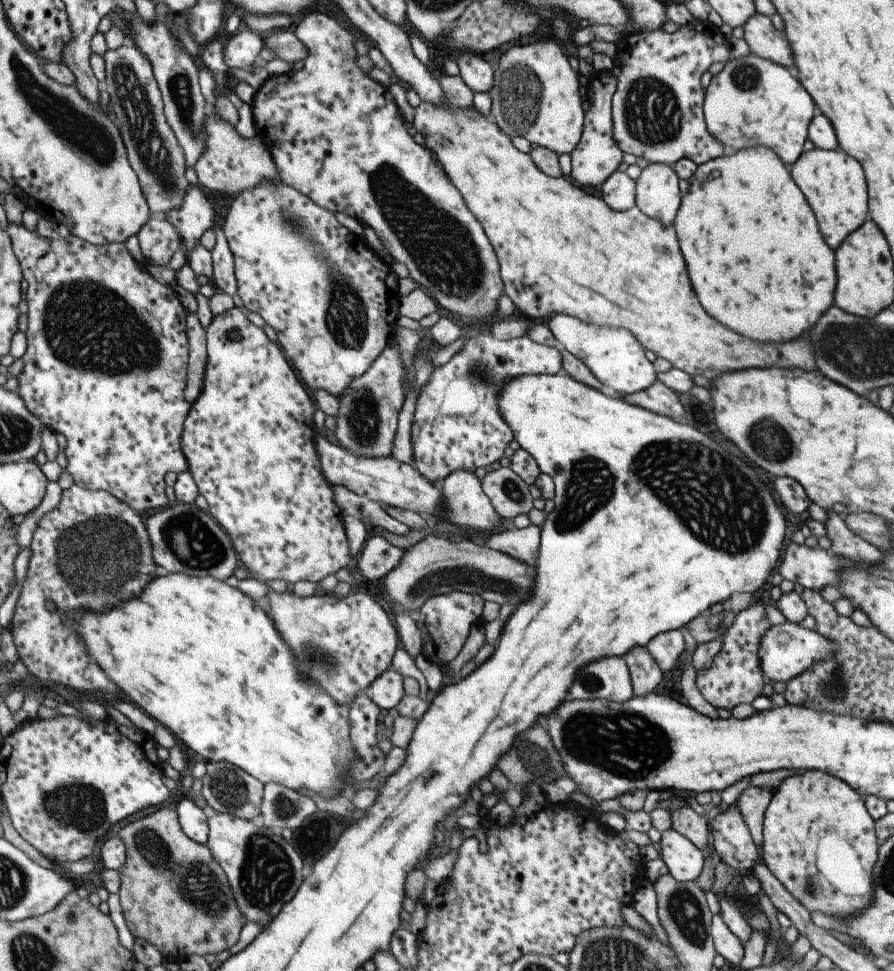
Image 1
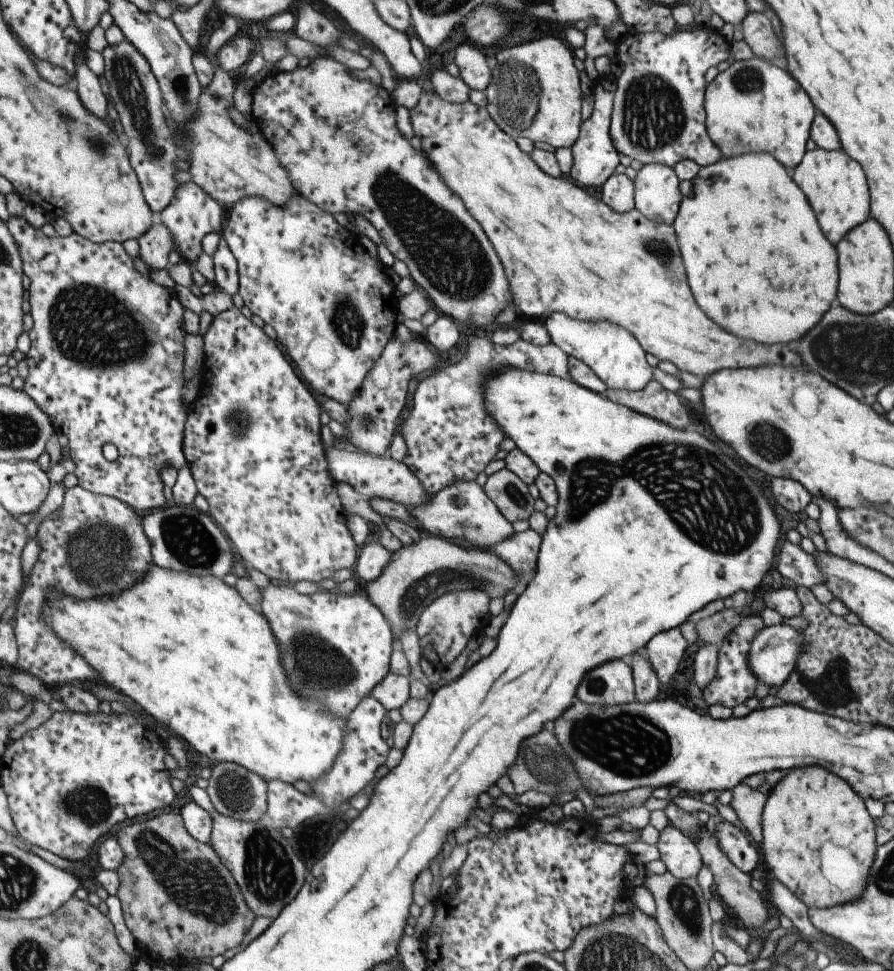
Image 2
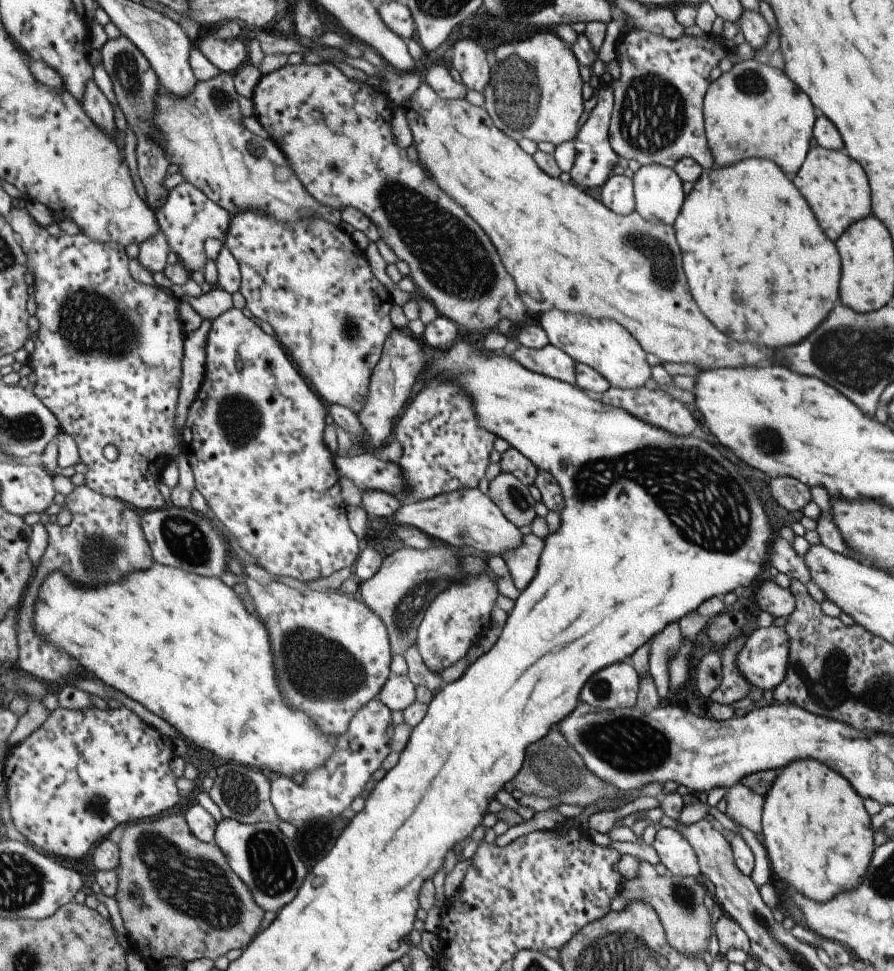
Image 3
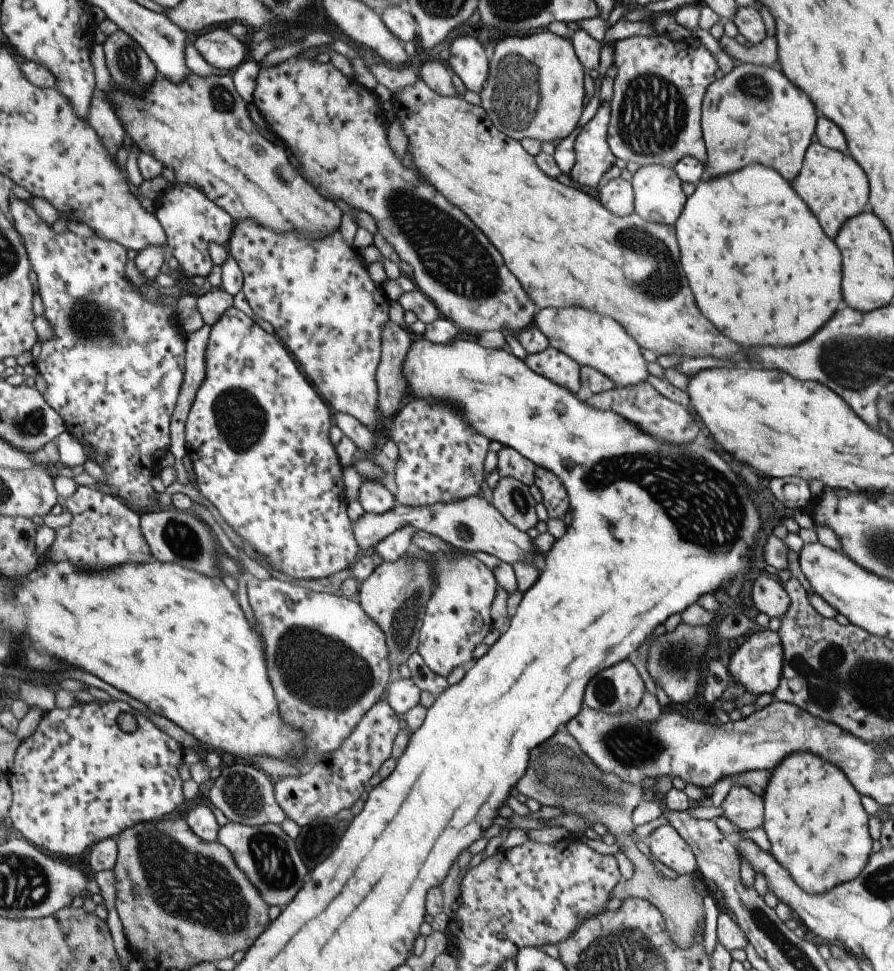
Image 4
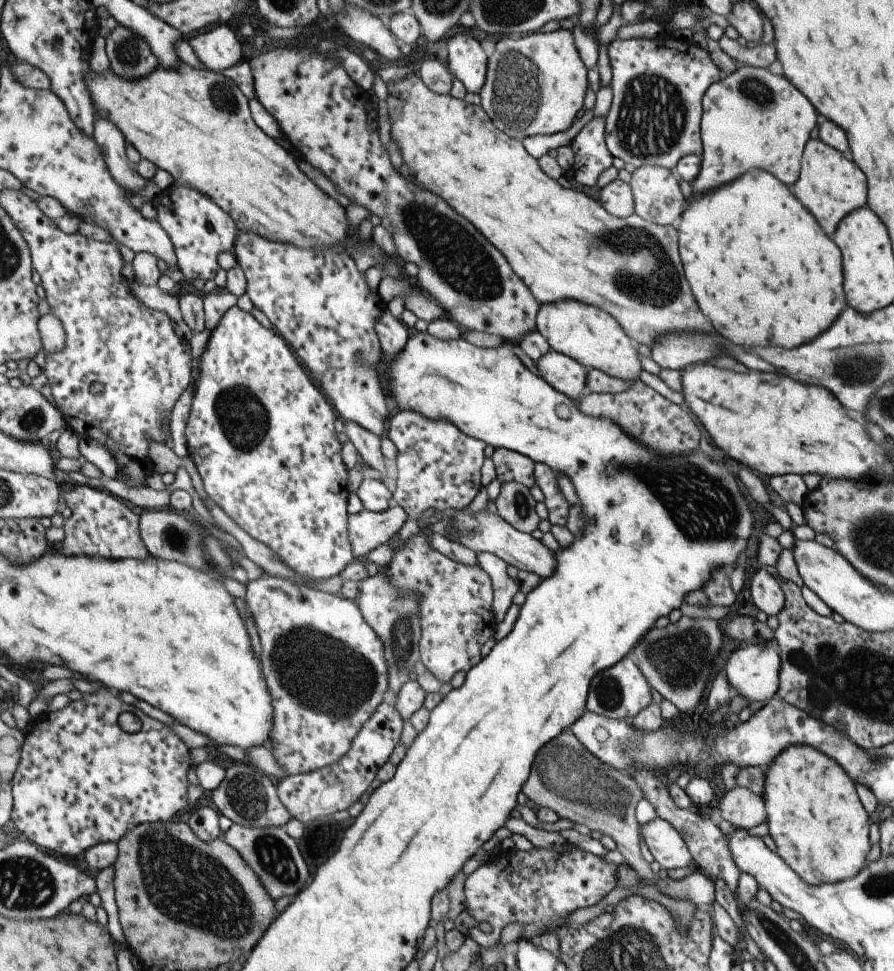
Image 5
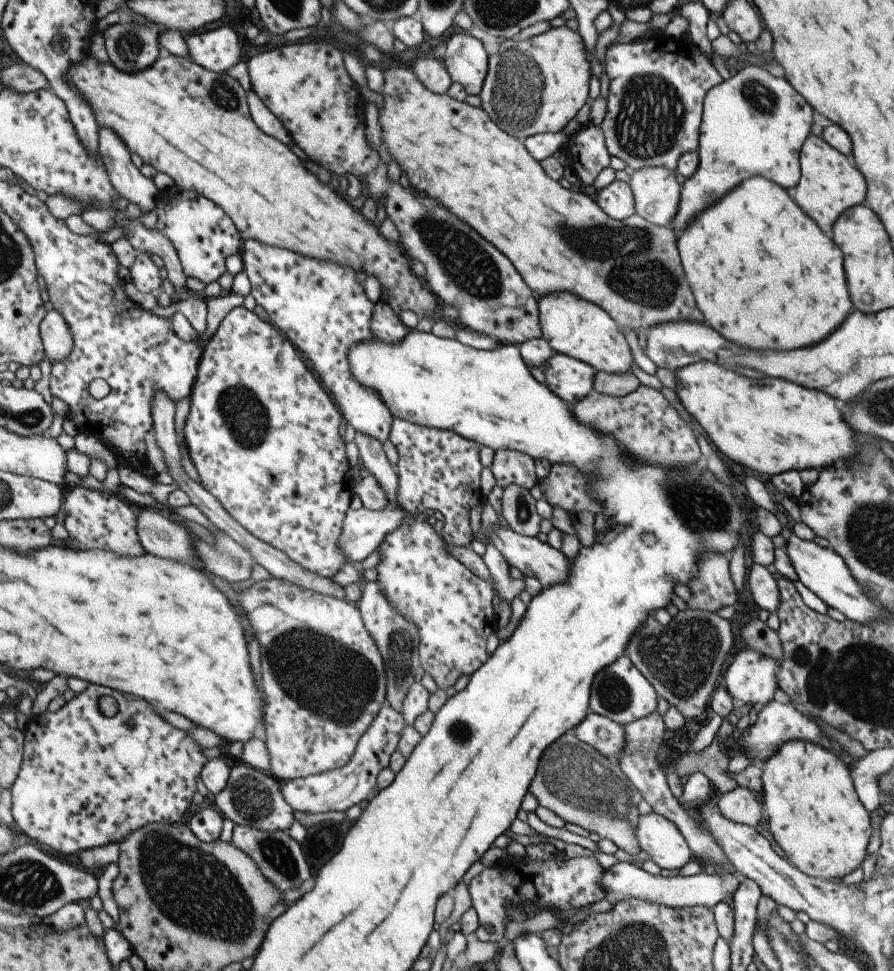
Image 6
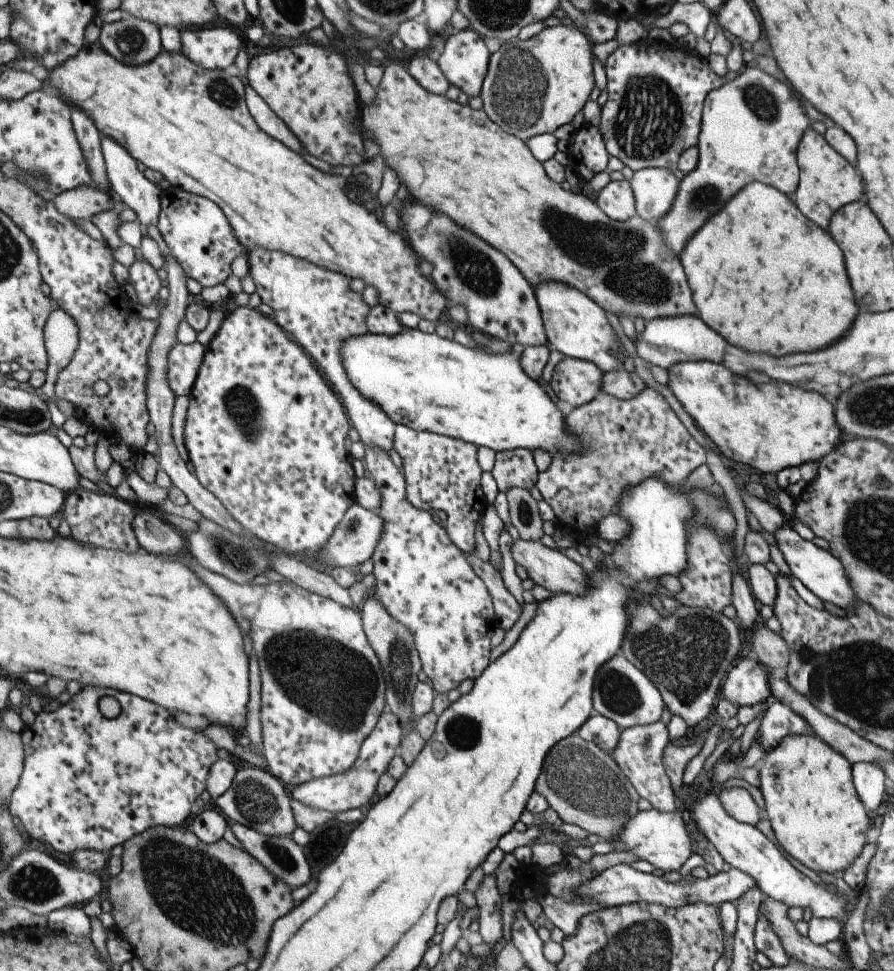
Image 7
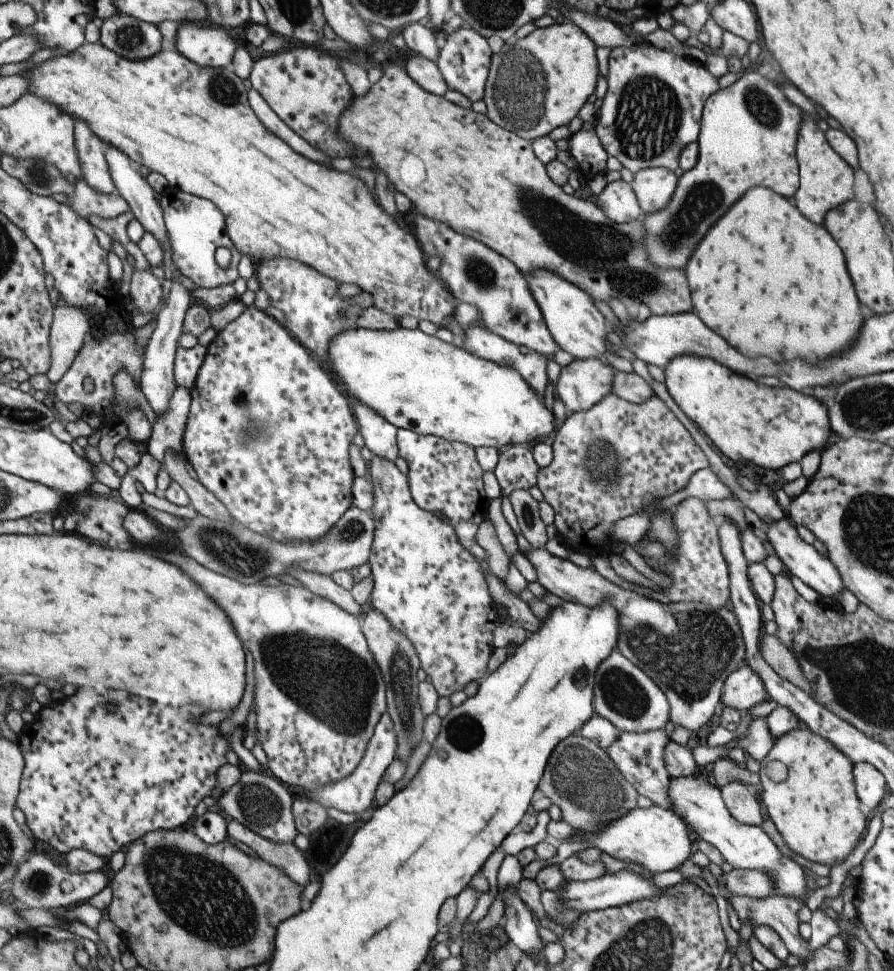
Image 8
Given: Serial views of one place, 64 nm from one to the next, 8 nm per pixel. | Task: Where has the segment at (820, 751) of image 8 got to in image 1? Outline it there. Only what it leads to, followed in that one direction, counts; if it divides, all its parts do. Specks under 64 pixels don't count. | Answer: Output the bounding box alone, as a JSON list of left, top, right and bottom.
[760,770,878,918]

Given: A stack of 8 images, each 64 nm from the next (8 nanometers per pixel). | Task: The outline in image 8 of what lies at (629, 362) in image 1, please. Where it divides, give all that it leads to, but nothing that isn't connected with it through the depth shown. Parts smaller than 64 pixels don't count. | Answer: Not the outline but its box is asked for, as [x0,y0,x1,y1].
[523,270,609,365]

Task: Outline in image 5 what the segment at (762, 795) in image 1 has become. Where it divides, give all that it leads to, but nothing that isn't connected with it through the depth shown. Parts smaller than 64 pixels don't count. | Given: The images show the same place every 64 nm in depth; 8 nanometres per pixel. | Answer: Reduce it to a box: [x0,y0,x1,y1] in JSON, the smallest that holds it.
[714,787,765,830]

